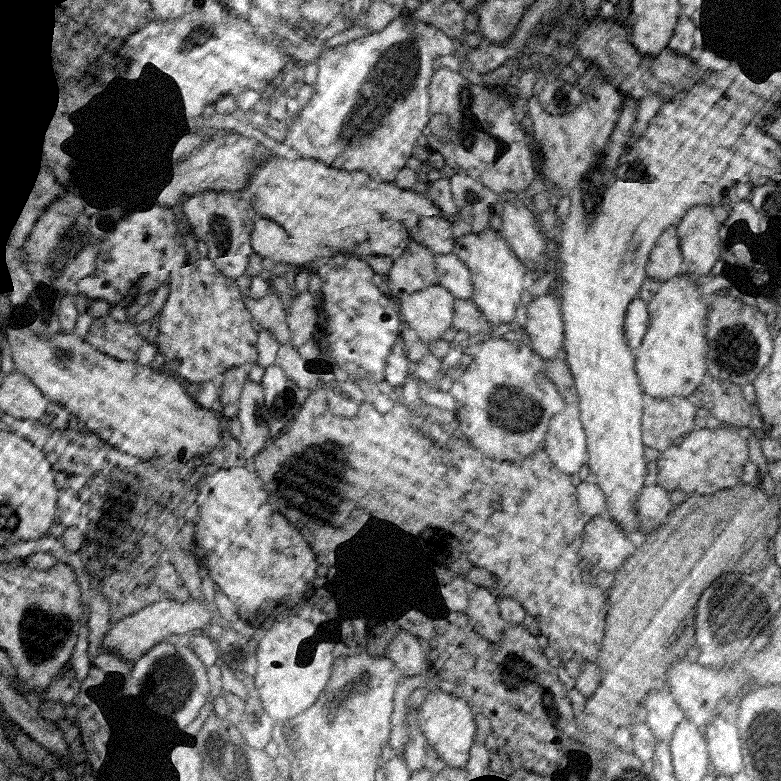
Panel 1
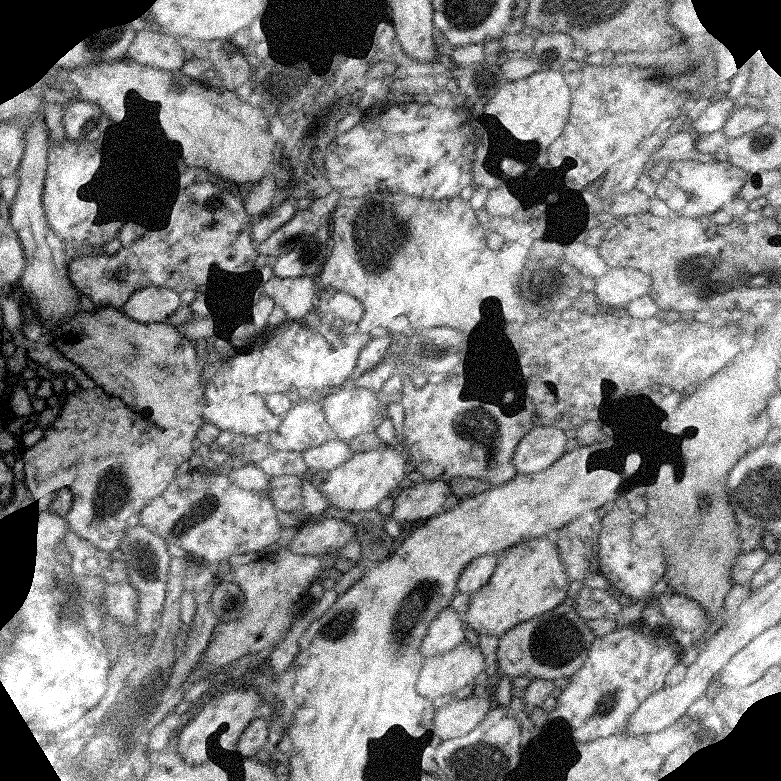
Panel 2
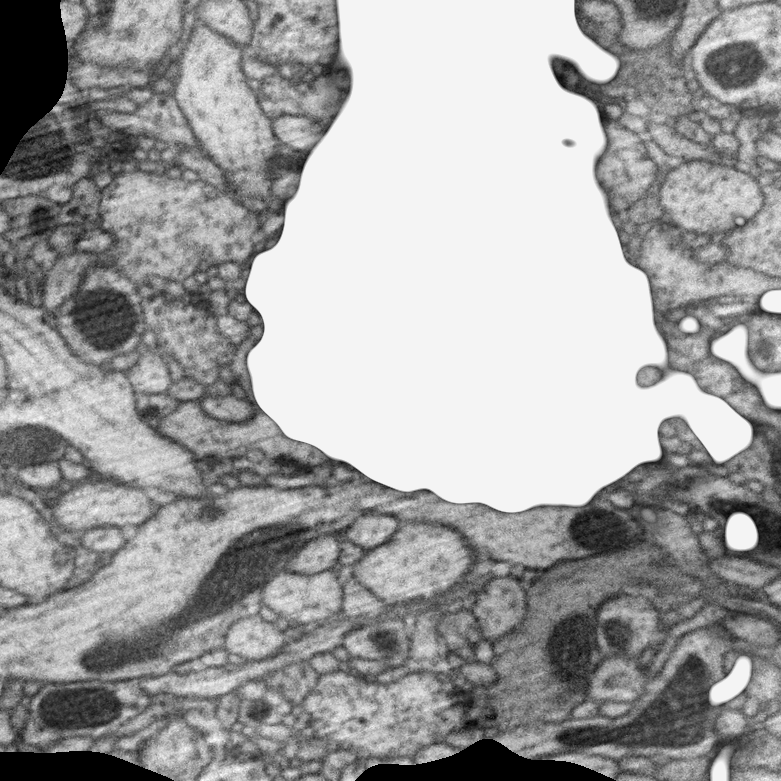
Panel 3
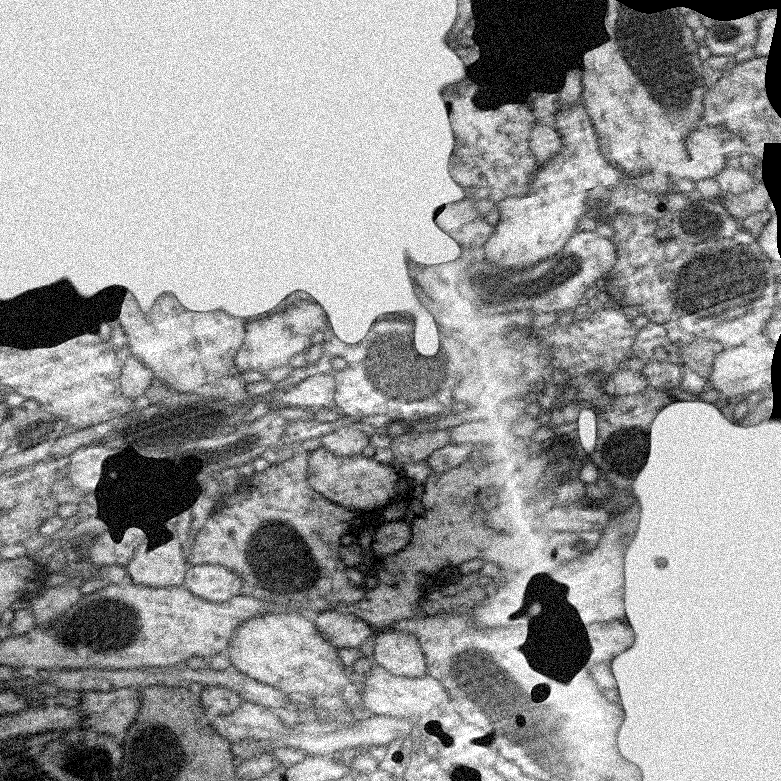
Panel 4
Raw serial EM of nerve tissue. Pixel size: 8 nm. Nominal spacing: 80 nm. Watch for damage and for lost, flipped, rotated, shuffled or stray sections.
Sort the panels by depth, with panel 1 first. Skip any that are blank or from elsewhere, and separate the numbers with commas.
1, 2, 3, 4

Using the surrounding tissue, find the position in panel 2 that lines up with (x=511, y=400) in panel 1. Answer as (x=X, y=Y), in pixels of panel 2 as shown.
(x=467, y=430)

